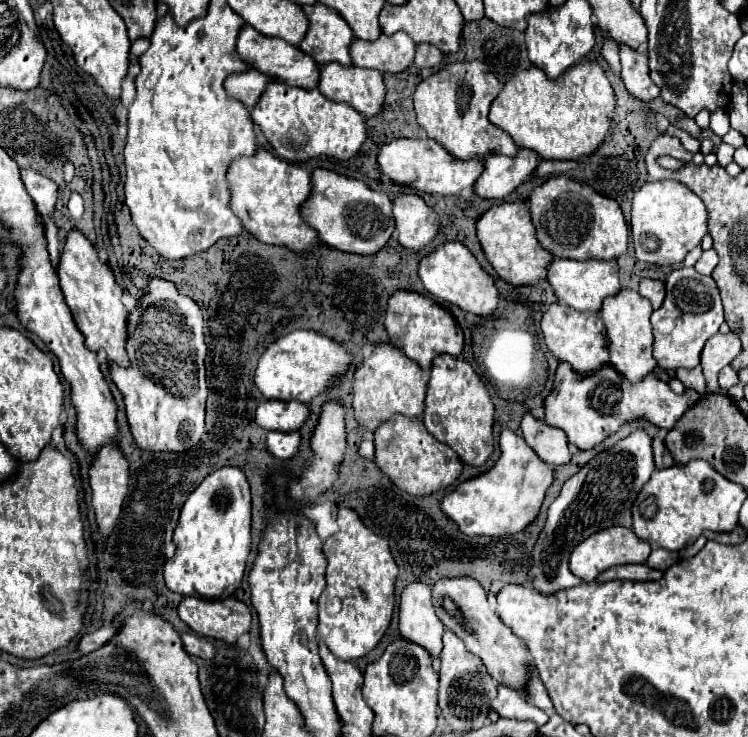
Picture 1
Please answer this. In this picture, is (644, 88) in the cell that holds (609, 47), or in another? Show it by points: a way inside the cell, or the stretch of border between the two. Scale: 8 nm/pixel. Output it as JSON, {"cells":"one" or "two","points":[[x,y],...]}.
{"cells":"two","points":[[619,48],[620,61],[622,64],[620,78]]}

